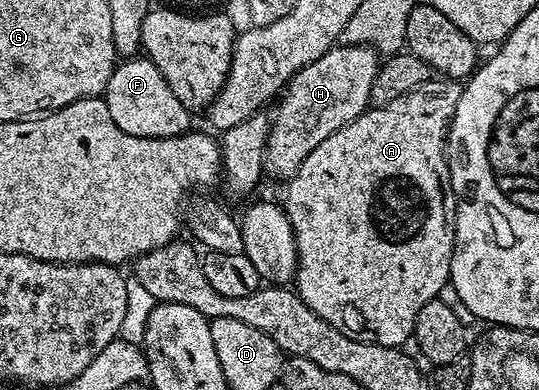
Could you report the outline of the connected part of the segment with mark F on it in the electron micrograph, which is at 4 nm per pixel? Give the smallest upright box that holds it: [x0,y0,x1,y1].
[102,56,191,137]

